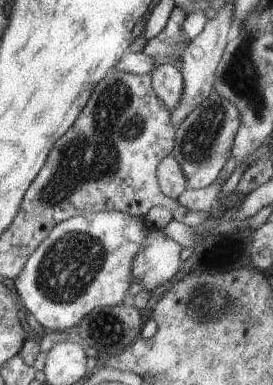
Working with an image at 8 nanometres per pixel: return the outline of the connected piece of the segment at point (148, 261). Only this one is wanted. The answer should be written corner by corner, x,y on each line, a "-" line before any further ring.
150,227
146,243
136,255
132,281
142,281
144,289
151,291
157,285
173,279
181,265
181,250
182,247
175,240

